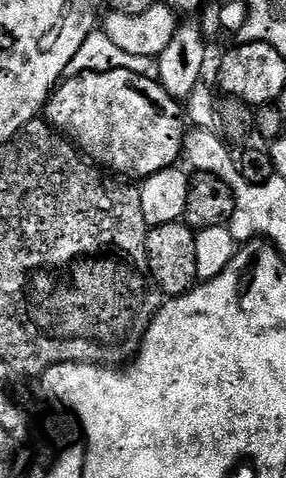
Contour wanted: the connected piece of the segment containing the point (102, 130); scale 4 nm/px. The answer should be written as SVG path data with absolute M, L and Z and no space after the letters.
M135 70L65 77L50 93L43 110L44 120L68 137L90 162L125 179L144 179L176 166L177 156L179 159L183 153L183 113L178 102L167 95L160 81Z

